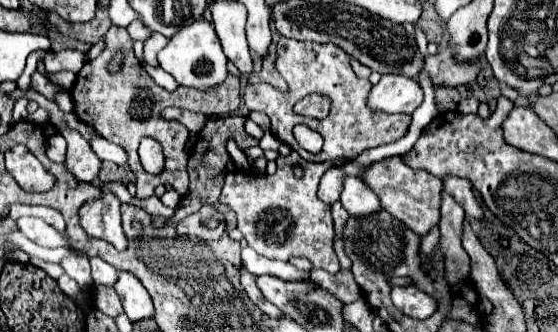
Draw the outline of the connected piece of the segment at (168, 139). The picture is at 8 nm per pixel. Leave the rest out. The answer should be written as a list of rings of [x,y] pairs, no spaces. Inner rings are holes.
[[[111,25],[107,35],[105,35],[105,47],[99,53],[99,57],[95,61],[85,63],[85,67],[79,71],[77,81],[71,89],[73,101],[75,101],[75,115],[91,125],[101,137],[105,137],[107,141],[121,145],[127,153],[129,159],[129,167],[135,173],[135,185],[137,185],[137,195],[135,197],[151,197],[153,189],[161,183],[171,185],[179,195],[185,195],[187,191],[187,139],[189,139],[189,131],[185,125],[181,125],[179,121],[167,121],[161,117],[161,111],[165,107],[177,107],[177,109],[189,109],[189,111],[197,111],[197,113],[205,113],[205,115],[225,115],[225,113],[233,113],[239,107],[239,77],[227,73],[227,79],[223,81],[223,85],[215,85],[215,89],[187,89],[181,87],[173,93],[165,91],[163,87],[159,87],[145,71],[143,67],[137,63],[137,59],[133,57],[133,39],[129,37],[125,27],[117,27]],[[117,51],[125,51],[127,59],[121,67],[119,73],[111,73],[107,69],[107,63],[111,61],[111,57]],[[143,137],[153,137],[155,141],[161,143],[163,153],[165,153],[165,171],[161,175],[151,175],[141,167],[137,149]]]

